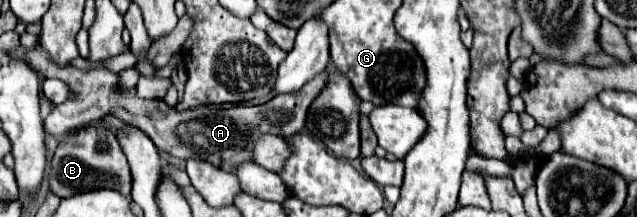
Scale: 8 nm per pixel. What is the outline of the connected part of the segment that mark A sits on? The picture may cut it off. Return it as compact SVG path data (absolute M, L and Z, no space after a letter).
M40 46L28 54L28 60L46 78L64 80L70 86L70 90L78 94L76 100L64 102L48 114L48 118L44 120L46 134L62 136L74 128L82 128L90 122L102 120L108 114L114 114L122 122L142 128L152 138L152 142L156 144L160 152L166 152L182 160L198 158L198 160L214 164L216 168L224 172L236 172L240 164L252 162L254 140L258 140L262 134L276 134L286 138L298 134L304 128L308 106L312 104L314 96L318 96L320 88L326 86L326 72L320 72L310 82L306 82L306 86L302 86L302 90L298 90L296 94L278 94L270 102L260 106L234 106L228 110L198 106L194 110L190 108L176 110L176 108L170 108L164 100L138 98L136 88L120 90L120 84L118 84L120 76L110 70L80 70L74 66L58 68L56 64L52 64L52 60L46 56L46 52Z

